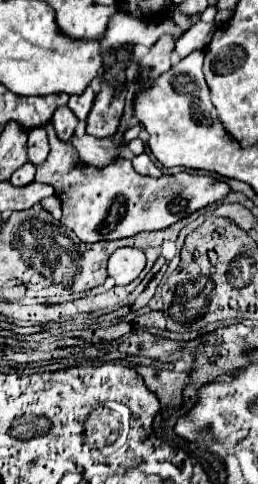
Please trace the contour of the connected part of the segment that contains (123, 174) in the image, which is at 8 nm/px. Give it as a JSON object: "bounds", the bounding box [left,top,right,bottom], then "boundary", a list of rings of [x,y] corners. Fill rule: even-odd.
{"bounds":[36,124,230,242],"boundary":[[[46,124],[48,140],[50,140],[50,154],[46,162],[36,166],[36,182],[46,182],[52,184],[56,190],[56,196],[62,200],[62,224],[68,226],[82,242],[98,242],[98,240],[114,240],[114,238],[124,238],[124,236],[134,236],[144,230],[162,230],[168,228],[170,224],[178,222],[180,218],[190,216],[194,210],[200,210],[212,202],[222,200],[228,192],[230,186],[222,180],[210,180],[210,176],[200,176],[200,174],[188,174],[188,172],[178,172],[170,176],[142,176],[134,170],[132,162],[126,158],[118,158],[106,168],[98,170],[94,166],[80,170],[76,168],[78,164],[78,154],[70,142],[60,142],[54,126]]]}

